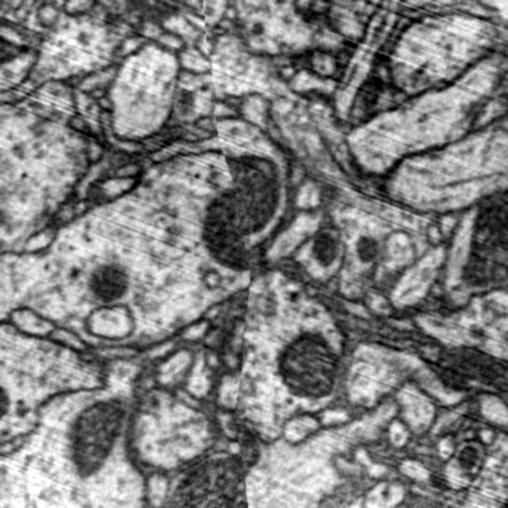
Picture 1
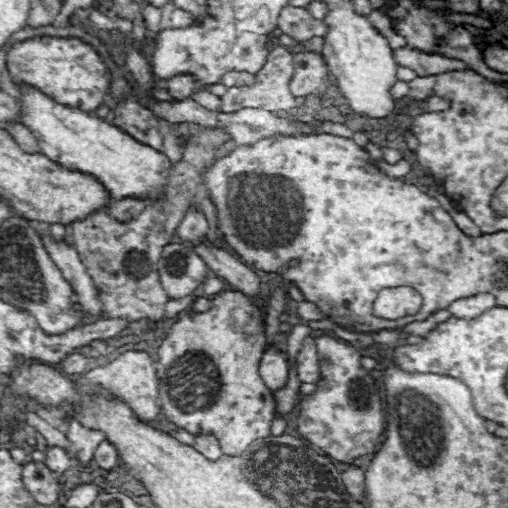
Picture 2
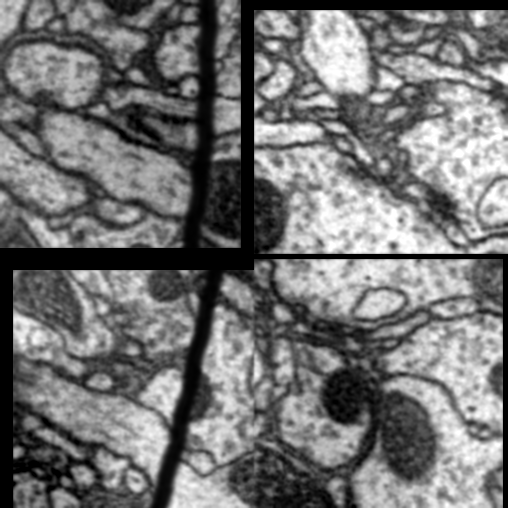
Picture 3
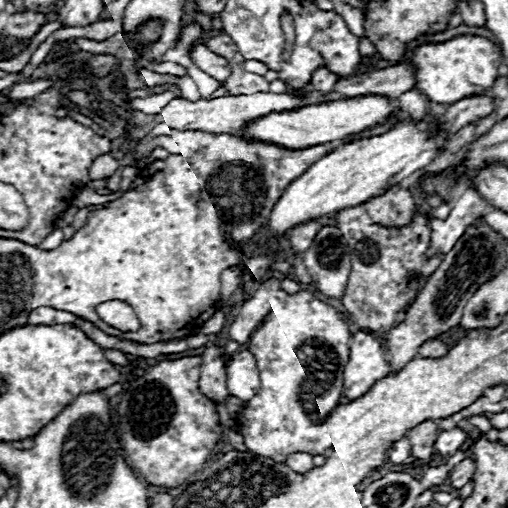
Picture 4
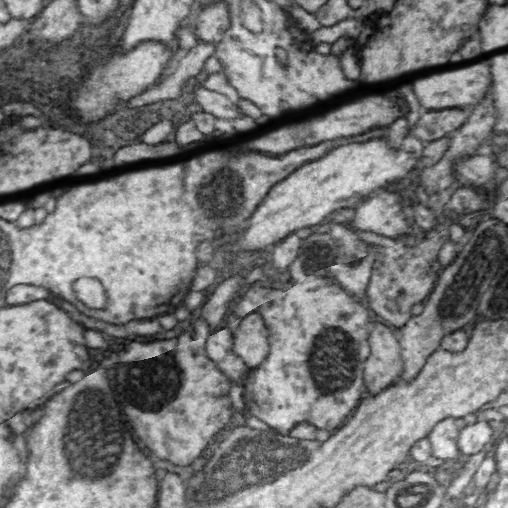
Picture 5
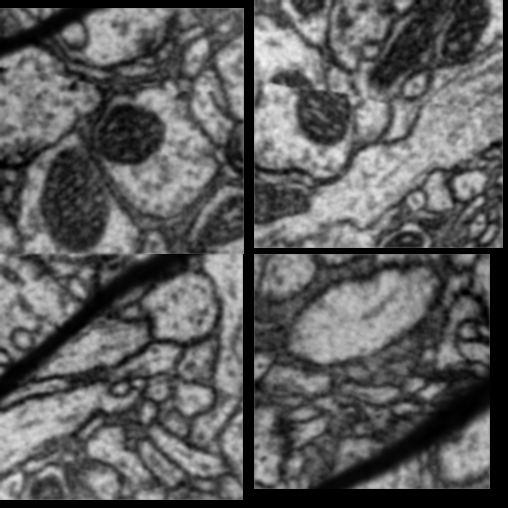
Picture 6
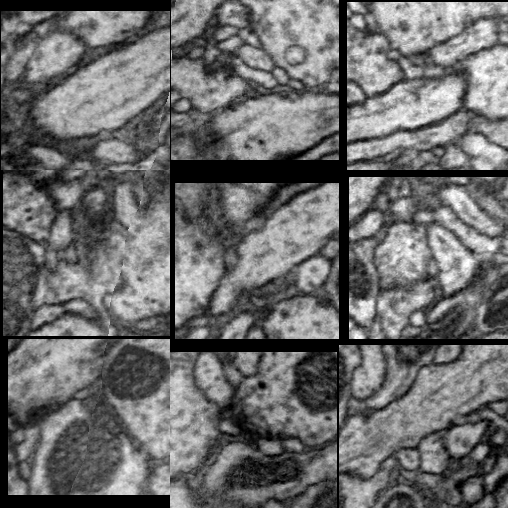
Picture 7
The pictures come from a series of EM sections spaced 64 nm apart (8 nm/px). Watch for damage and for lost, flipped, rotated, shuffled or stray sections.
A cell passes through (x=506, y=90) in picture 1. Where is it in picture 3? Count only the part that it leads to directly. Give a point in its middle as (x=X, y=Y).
(x=10, y=109)

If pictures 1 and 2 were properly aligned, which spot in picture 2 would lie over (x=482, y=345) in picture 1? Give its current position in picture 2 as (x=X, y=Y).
(x=22, y=362)

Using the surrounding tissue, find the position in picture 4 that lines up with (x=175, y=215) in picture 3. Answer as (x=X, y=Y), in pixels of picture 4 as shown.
(x=334, y=204)

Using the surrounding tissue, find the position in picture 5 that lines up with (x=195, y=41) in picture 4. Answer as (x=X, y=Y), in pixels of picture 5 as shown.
(x=189, y=77)

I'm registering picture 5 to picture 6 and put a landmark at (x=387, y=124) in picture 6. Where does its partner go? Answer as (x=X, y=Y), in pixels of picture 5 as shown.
(x=395, y=374)

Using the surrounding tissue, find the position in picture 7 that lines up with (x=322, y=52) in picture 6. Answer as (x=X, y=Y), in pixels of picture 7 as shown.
(x=367, y=327)

